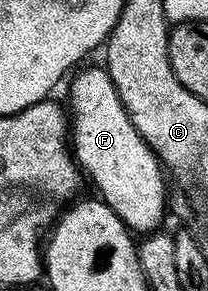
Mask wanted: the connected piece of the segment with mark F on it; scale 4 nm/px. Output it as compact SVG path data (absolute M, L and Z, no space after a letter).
M106 67L78 72L74 73L75 81L71 84L69 107L69 147L75 163L85 173L86 179L95 183L100 192L96 193L103 203L109 205L124 224L147 224L151 212L161 211L169 200L169 192L163 189L161 161L127 117L127 110Z

